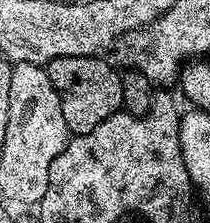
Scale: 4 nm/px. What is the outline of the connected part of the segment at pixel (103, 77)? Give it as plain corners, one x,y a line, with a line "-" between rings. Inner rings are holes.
62,56
58,60
47,63
46,69
54,88
58,92
58,100
62,104
62,116
66,116
66,128
69,135
94,132
102,120
121,113
122,78
121,71
115,70
100,56

